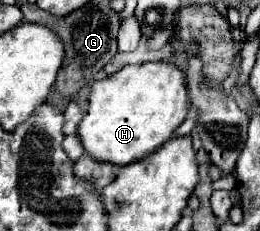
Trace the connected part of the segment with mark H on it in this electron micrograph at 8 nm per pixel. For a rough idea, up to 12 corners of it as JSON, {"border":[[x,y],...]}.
{"border":[[127,65],[93,83],[77,135],[127,165],[187,119],[185,73]]}

